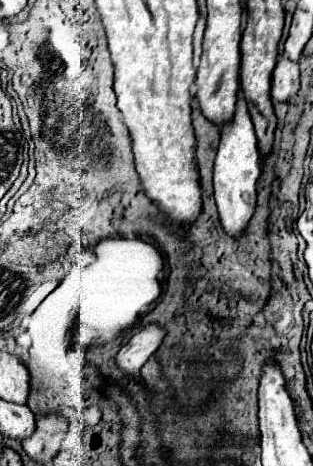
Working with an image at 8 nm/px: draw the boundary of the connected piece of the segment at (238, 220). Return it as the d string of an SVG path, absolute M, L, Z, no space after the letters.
M238 90L238 102L234 118L220 128L220 146L214 160L214 198L220 212L220 222L224 230L238 238L246 230L246 222L252 218L256 208L256 182L260 176L260 152L254 126L248 114L248 106L242 90Z

